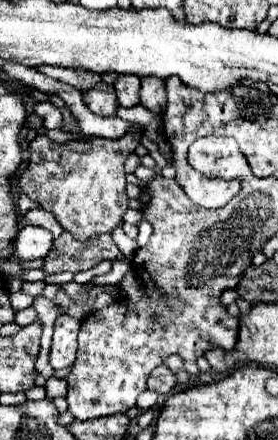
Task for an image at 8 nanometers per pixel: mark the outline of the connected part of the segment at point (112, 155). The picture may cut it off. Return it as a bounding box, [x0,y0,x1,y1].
[19,125,139,243]

